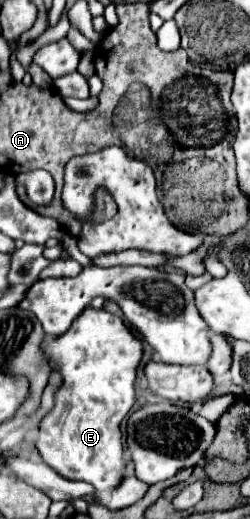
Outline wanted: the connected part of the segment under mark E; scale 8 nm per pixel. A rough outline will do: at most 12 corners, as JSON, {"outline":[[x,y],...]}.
{"outline":[[86,307],[44,341],[64,385],[44,463],[96,491],[122,483],[120,423],[142,341]]}

